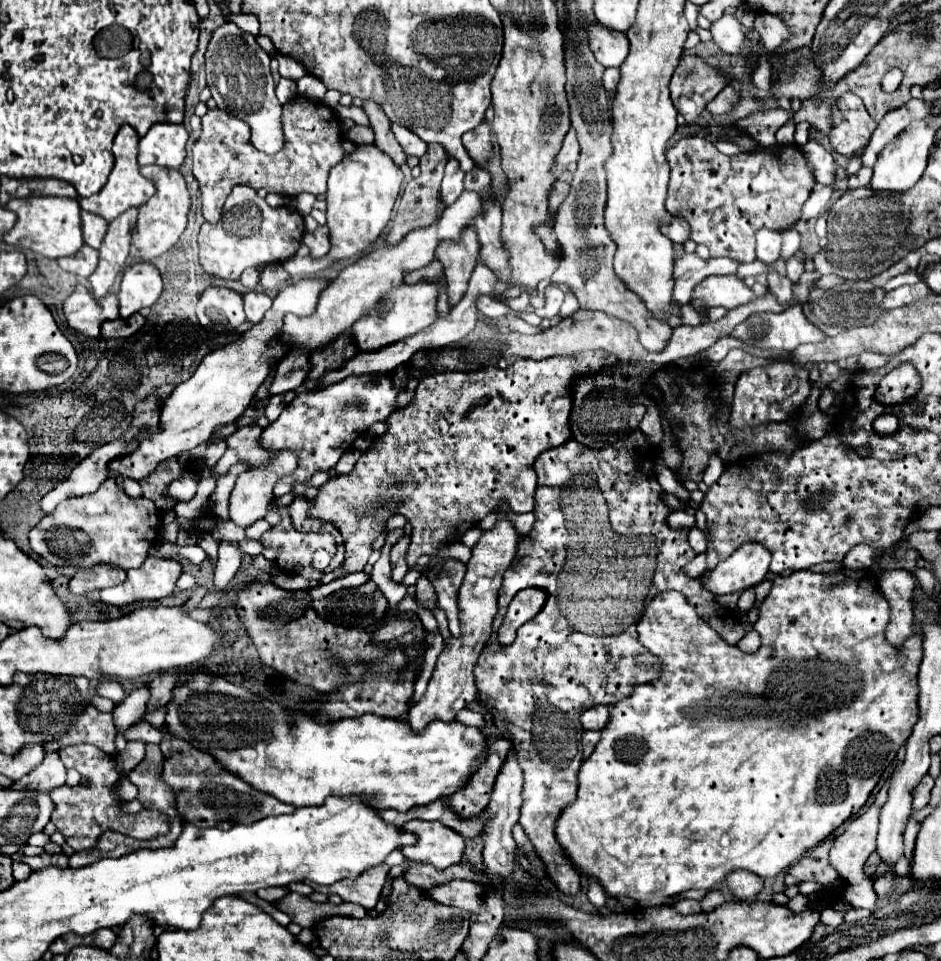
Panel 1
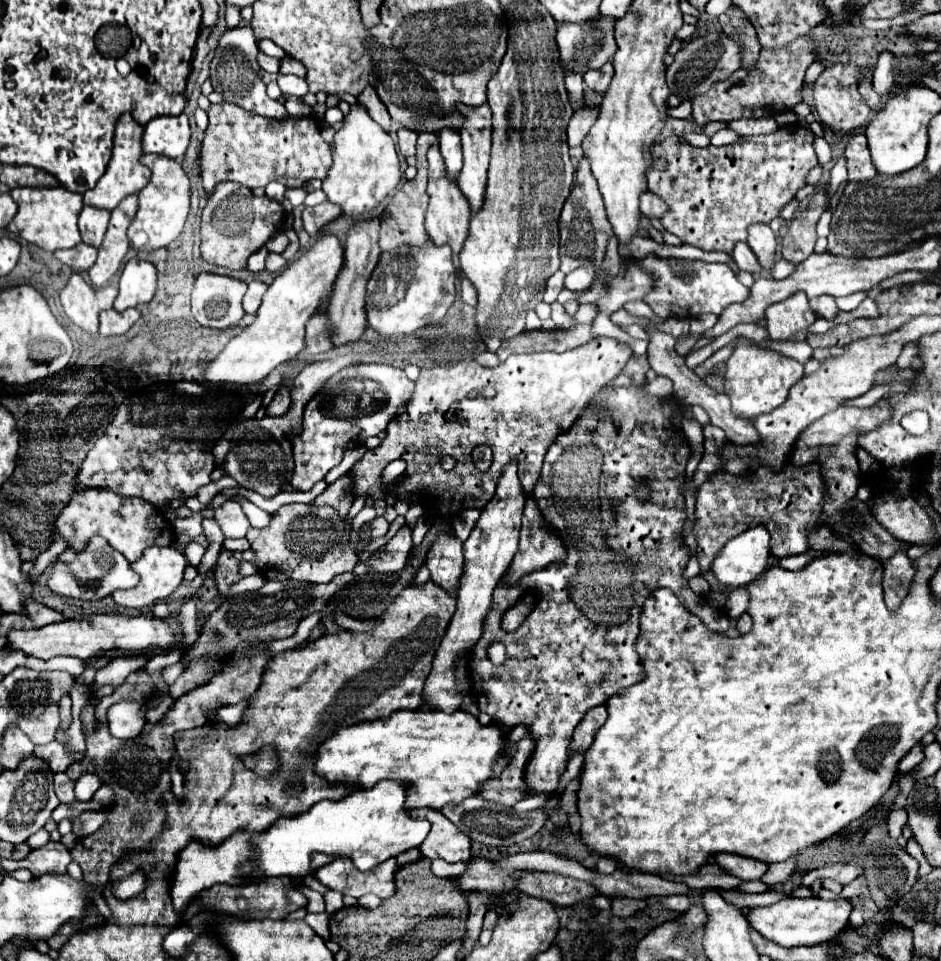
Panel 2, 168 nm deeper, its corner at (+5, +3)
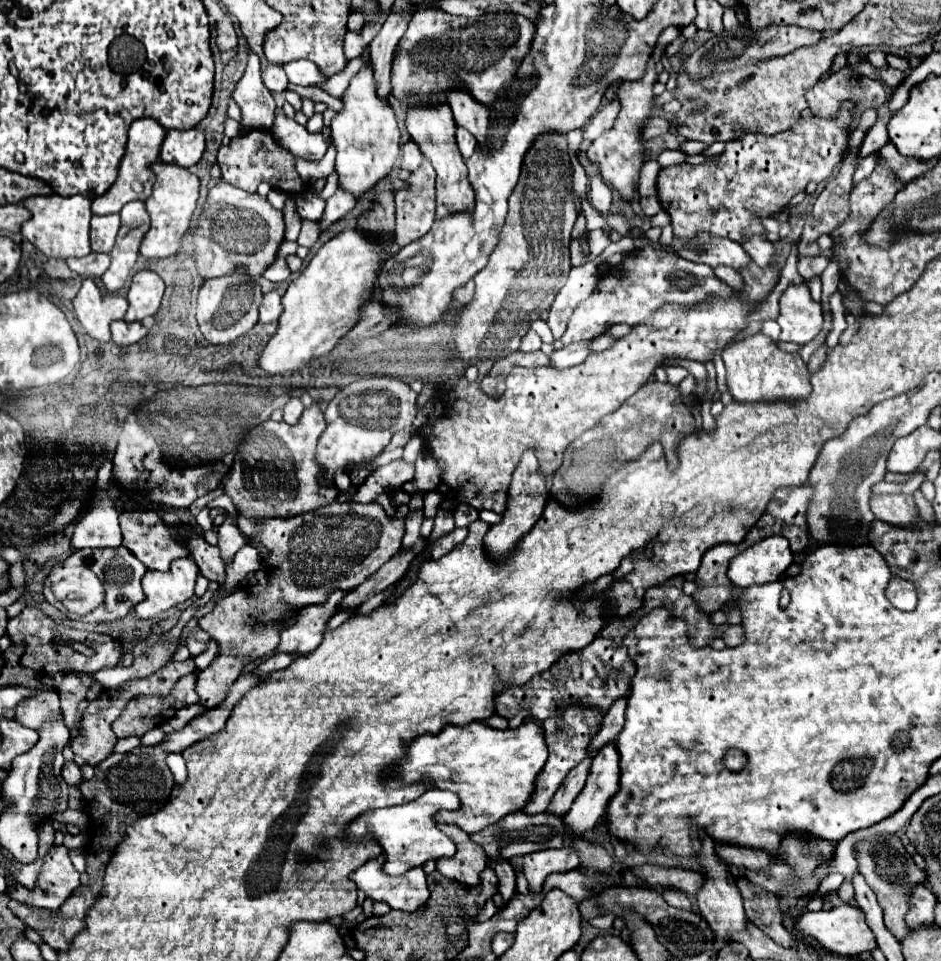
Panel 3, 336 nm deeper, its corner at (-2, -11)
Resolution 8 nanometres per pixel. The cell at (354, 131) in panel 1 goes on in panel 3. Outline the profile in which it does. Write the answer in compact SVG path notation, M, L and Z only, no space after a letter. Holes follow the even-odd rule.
M275 109L271 133L275 135L275 141L279 145L287 147L295 157L303 157L307 161L319 161L329 147L329 141L323 133L307 131L307 127L287 117L283 109Z

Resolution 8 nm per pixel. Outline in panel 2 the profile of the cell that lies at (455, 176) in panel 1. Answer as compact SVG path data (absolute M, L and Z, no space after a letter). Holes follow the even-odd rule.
M444 127L440 131L440 151L446 161L446 171L450 177L458 177L462 169L462 145L460 145L460 133L458 129Z

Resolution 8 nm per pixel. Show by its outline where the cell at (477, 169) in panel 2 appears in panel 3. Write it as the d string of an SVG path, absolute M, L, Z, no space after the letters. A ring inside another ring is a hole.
M463 87L449 91L447 101L453 111L455 123L459 127L465 127L471 135L475 135L479 149L485 155L491 155L491 149L487 147L487 131L489 131L489 121L491 121L489 107L477 103Z

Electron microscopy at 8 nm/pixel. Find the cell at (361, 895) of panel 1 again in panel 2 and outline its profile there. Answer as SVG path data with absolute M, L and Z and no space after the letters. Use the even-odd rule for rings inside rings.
M388 859L384 861L384 865L376 865L376 869L364 873L352 869L352 861L332 861L326 867L330 867L332 891L340 891L352 897L374 893L380 899L388 899L392 897L392 893L396 893L396 883L394 883L394 875L398 869L396 859Z

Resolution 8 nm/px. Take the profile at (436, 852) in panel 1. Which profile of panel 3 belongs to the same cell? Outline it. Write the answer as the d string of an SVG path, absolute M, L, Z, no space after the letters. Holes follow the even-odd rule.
M437 825L445 835L449 835L457 847L457 853L453 857L441 857L437 861L437 871L441 871L445 877L459 881L467 887L473 887L479 883L479 873L487 867L487 855L481 851L477 843L471 843L469 835L465 831L459 831L455 825Z

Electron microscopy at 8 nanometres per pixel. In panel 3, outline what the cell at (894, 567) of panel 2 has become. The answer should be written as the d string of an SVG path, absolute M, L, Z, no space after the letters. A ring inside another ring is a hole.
M893 577L887 585L885 591L887 599L891 601L893 607L897 607L899 611L913 611L917 605L917 587L915 583L901 579L901 577Z

